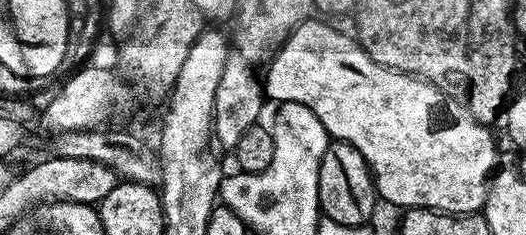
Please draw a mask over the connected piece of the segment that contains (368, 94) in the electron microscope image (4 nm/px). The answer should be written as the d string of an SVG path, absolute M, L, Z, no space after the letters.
M312 17L303 24L301 24L291 36L284 41L281 46L279 46L279 51L272 59L268 62L265 68L265 95L268 100L276 99L276 104L283 104L285 102L297 102L300 105L308 106L309 109L313 111L320 119L321 124L328 131L330 138L335 141L342 141L344 143L348 143L349 145L353 145L353 149L357 149L357 153L361 153L361 157L365 157L365 161L367 162L367 167L371 170L371 177L375 181L375 189L380 200L383 199L387 203L392 203L393 206L399 207L398 209L406 209L408 207L432 207L435 211L441 211L445 215L474 215L476 213L482 212L483 208L487 206L487 189L491 185L491 180L493 178L493 172L496 170L497 162L495 163L495 158L498 157L499 151L495 148L495 139L491 136L492 128L485 123L478 123L474 117L471 116L470 111L467 110L466 107L463 106L462 102L457 99L452 99L450 95L447 94L446 91L441 90L437 85L433 85L432 83L427 82L425 79L419 78L417 75L412 75L405 71L396 71L393 67L386 67L385 65L381 65L377 61L373 61L373 57L369 57L369 53L365 48L360 47L358 42L354 38L351 39L346 35L343 31L338 31L335 27L330 27L327 23L322 23L318 17Z

